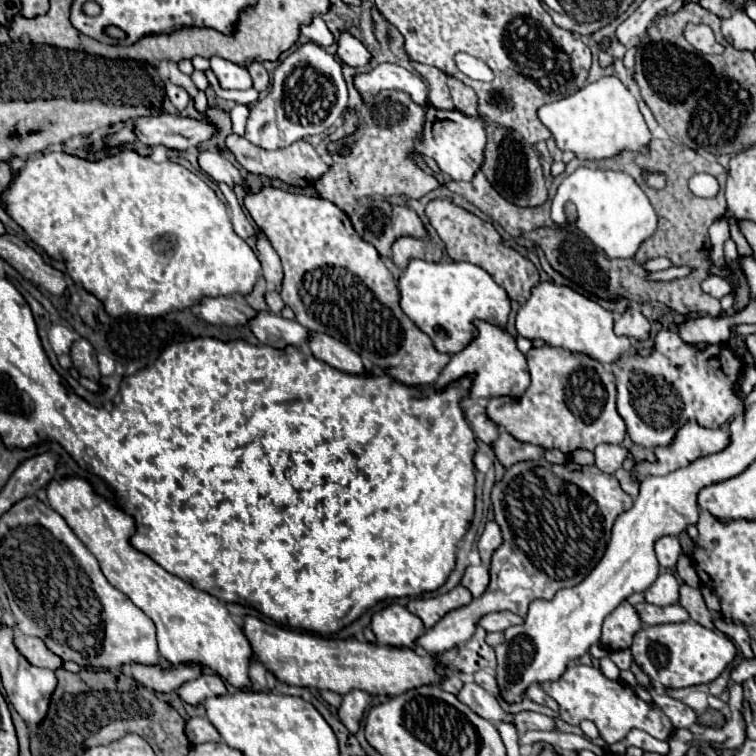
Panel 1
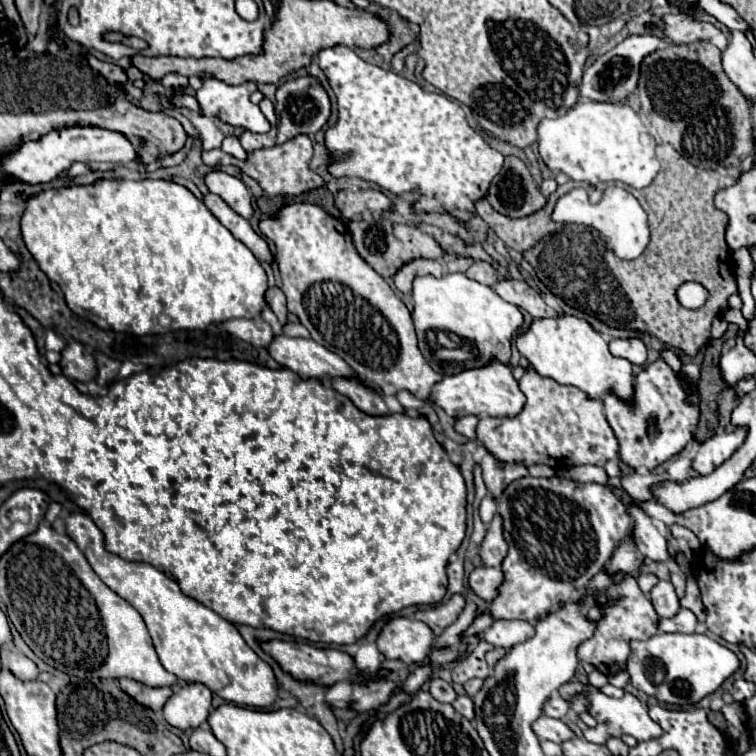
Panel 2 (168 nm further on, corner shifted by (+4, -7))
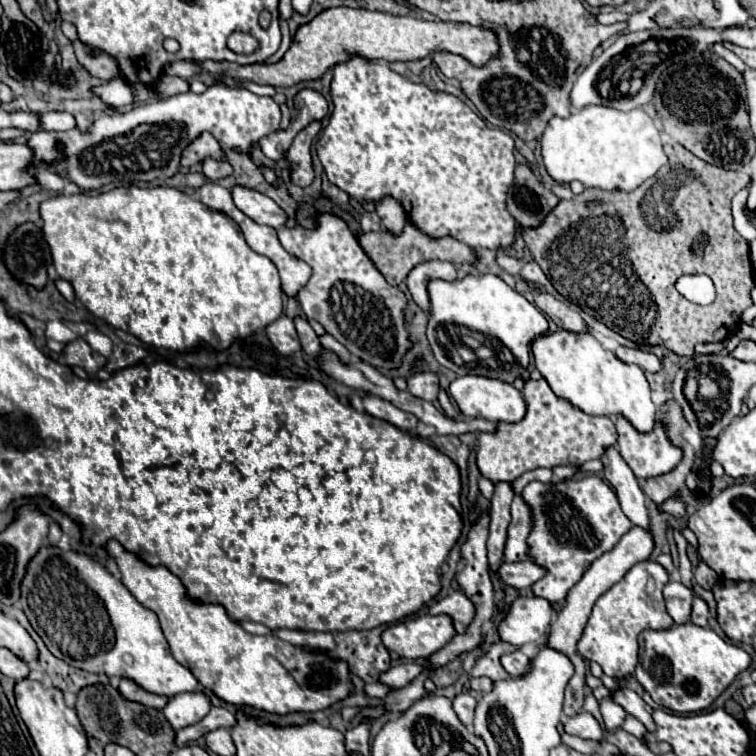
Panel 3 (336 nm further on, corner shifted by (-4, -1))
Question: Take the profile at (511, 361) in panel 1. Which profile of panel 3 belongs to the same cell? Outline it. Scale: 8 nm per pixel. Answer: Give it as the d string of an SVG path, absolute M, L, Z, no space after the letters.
M459 376L449 384L449 394L467 418L487 418L491 422L519 422L525 416L527 404L523 394L509 382L487 376Z

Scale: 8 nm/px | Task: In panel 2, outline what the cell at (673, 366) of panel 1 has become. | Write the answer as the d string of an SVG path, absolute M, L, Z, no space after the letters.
M657 360L643 368L635 378L635 408L627 408L627 404L623 404L623 400L615 400L615 396L603 398L605 418L619 440L619 458L629 468L645 466L653 470L679 454L693 438L689 426L699 422L699 408L685 404L687 394L689 386L685 380L673 372L667 362Z

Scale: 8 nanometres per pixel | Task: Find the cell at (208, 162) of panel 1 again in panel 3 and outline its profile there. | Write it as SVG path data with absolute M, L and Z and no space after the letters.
M237 184L231 188L231 196L233 196L235 206L243 214L247 214L251 220L255 220L259 224L267 224L271 228L283 228L283 224L287 220L285 212L265 194Z

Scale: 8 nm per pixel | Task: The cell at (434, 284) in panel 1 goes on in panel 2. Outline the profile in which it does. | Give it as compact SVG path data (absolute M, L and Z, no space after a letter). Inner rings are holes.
M461 272L445 274L443 278L421 276L421 278L415 278L413 282L413 304L415 304L413 322L415 322L415 332L419 340L419 350L423 352L429 364L439 364L439 368L461 368L463 364L464 369L483 367L493 360L501 364L509 364L513 336L523 328L523 314L517 306L505 302L489 286L477 280L471 280ZM441 336L447 336L451 342L447 346L441 346Z

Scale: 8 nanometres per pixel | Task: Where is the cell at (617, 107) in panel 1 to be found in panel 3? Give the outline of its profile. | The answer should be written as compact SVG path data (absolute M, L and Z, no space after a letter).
M585 106L583 110L577 110L577 112L573 112L573 114L567 116L567 118L555 116L555 118L551 118L551 122L547 124L547 128L545 128L545 132L543 132L543 138L541 138L541 154L543 154L543 162L545 162L547 172L551 174L551 178L553 178L555 182L569 184L571 180L579 180L583 186L597 186L597 188L609 190L609 192L615 192L615 188L619 188L619 190L635 190L635 188L637 188L639 184L643 184L645 180L653 178L653 176L659 172L661 166L667 164L667 156L665 156L663 146L661 146L659 130L655 128L655 124L653 124L653 120L649 118L649 114L647 114L645 110L641 110L641 108L635 108L635 110L631 110L631 112L621 112L621 110L615 110L615 108L609 108L609 106Z

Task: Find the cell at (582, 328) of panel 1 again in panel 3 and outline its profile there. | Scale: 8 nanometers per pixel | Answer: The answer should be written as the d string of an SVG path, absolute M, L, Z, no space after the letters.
M557 330L535 338L531 350L537 370L543 374L557 396L569 400L573 406L593 416L623 414L639 432L649 432L653 428L657 408L651 400L651 390L643 370L635 364L627 364L615 358L615 354L605 350L593 334Z

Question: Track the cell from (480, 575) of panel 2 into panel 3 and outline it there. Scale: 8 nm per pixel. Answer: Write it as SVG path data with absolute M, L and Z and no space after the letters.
M523 560L523 562L501 562L499 570L497 570L497 578L507 584L513 586L515 590L523 590L529 588L533 582L537 582L541 576L545 574L545 570L537 564L533 564L531 560Z

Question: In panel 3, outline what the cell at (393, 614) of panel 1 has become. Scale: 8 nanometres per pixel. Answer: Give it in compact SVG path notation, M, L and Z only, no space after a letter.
M417 616L389 626L381 638L383 644L405 658L429 658L453 638L449 616Z

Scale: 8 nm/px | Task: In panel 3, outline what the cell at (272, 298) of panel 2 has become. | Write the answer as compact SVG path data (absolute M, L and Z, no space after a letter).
M295 316L293 318L293 324L295 324L295 330L299 334L299 342L301 342L301 348L307 356L317 356L317 352L321 350L321 344L319 344L319 338L317 334L313 332L313 328L309 326L309 322L301 316Z

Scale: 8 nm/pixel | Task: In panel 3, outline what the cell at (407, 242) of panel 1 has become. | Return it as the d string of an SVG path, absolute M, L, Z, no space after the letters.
M431 260L431 262L423 262L419 266L415 266L409 276L407 276L407 288L415 300L417 306L421 306L423 310L429 310L429 296L427 296L427 282L433 278L443 278L443 280L455 280L457 278L457 270L451 262L439 262L439 260Z

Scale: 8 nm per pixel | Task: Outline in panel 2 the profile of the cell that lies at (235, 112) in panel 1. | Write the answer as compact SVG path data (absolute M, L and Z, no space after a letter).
M229 136L229 138L223 140L223 148L221 148L221 150L227 152L227 154L231 154L231 156L237 158L237 160L247 160L247 152L245 152L243 146L239 144L239 140L233 138L233 136Z

